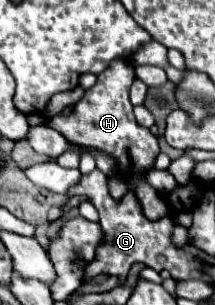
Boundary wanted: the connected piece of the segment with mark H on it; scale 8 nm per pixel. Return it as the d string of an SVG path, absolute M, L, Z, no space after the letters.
M113 62L109 70L97 76L95 86L85 90L83 98L75 104L75 110L71 114L53 116L51 120L47 120L47 126L55 128L75 144L101 148L103 152L115 156L121 170L127 174L145 174L159 154L159 144L151 130L139 126L133 116L133 106L129 102L129 90L133 80L135 70L131 62Z

